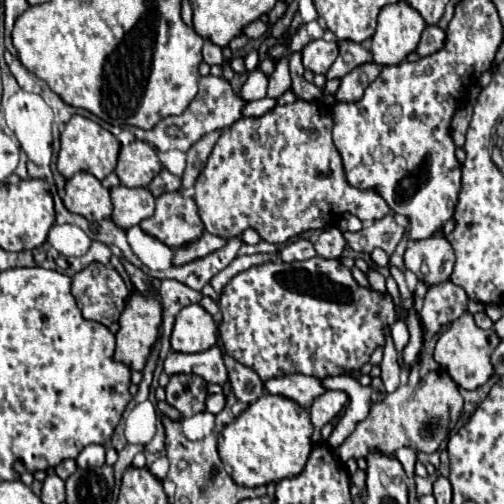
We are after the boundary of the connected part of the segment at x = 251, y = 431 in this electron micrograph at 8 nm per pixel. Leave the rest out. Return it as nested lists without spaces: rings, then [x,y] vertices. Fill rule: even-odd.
[[[261,396],[257,402],[251,402],[247,410],[243,410],[229,426],[223,428],[219,434],[219,456],[225,464],[231,466],[231,478],[239,486],[263,486],[271,482],[279,482],[291,476],[301,474],[309,452],[313,448],[311,444],[311,434],[313,434],[313,424],[309,418],[309,412],[303,410],[299,404],[293,404],[293,400],[285,396]]]

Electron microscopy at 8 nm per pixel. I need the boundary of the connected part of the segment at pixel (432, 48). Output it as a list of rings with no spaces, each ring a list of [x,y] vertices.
[[[427,26],[425,32],[421,34],[421,42],[417,46],[417,54],[419,56],[429,56],[429,54],[437,52],[443,42],[445,42],[445,32],[441,28],[437,28],[437,26]]]

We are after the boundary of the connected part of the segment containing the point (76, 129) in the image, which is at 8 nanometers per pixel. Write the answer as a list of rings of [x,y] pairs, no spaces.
[[[75,114],[61,132],[61,150],[57,158],[57,170],[65,178],[71,178],[77,172],[89,172],[95,178],[103,180],[107,174],[115,170],[117,156],[119,156],[119,140],[109,130],[101,128],[97,122]]]

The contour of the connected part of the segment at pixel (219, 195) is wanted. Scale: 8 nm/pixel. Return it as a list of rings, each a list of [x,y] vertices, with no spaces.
[[[301,98],[293,104],[275,106],[271,112],[259,118],[239,118],[233,126],[223,130],[195,184],[193,200],[199,208],[205,230],[219,238],[233,238],[241,236],[243,230],[253,228],[265,242],[283,244],[301,232],[325,230],[327,226],[339,222],[337,218],[341,218],[345,212],[355,214],[361,222],[373,222],[381,216],[387,216],[391,208],[379,192],[359,190],[347,182],[341,156],[331,140],[331,130],[331,106],[325,106],[323,102],[307,102]]]

